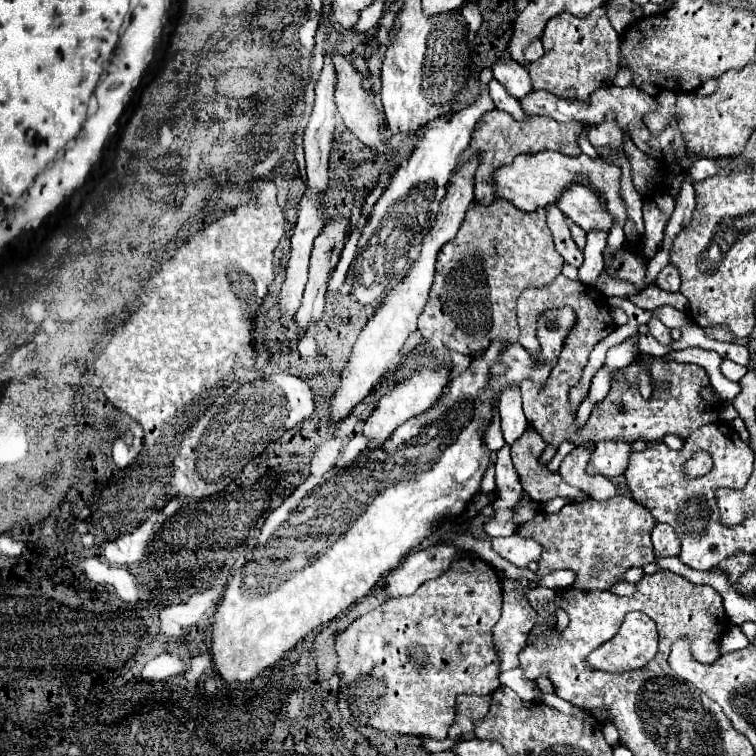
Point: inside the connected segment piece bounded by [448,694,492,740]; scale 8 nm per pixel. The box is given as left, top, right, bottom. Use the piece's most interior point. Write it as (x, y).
(468, 707)

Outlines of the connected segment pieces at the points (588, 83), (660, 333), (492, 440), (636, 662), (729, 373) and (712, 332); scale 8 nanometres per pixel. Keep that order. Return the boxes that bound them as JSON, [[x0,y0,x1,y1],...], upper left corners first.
[[528,8,620,98],[648,318,672,346],[484,405,506,452],[586,614,658,672],[720,359,748,382],[704,326,734,342]]

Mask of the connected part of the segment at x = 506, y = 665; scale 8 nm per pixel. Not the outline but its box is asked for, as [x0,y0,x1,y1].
[492,590,538,670]

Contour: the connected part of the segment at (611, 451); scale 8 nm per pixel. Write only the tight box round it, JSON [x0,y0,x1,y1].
[588,440,632,476]

